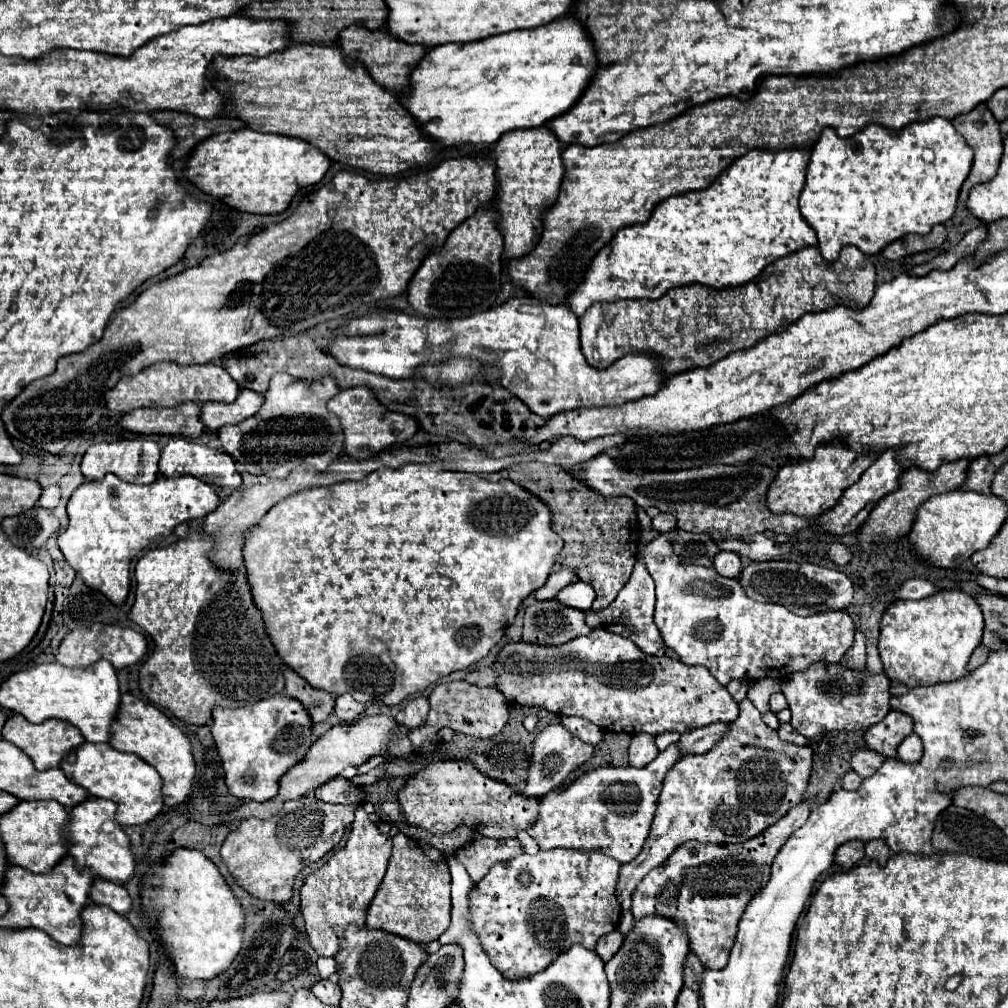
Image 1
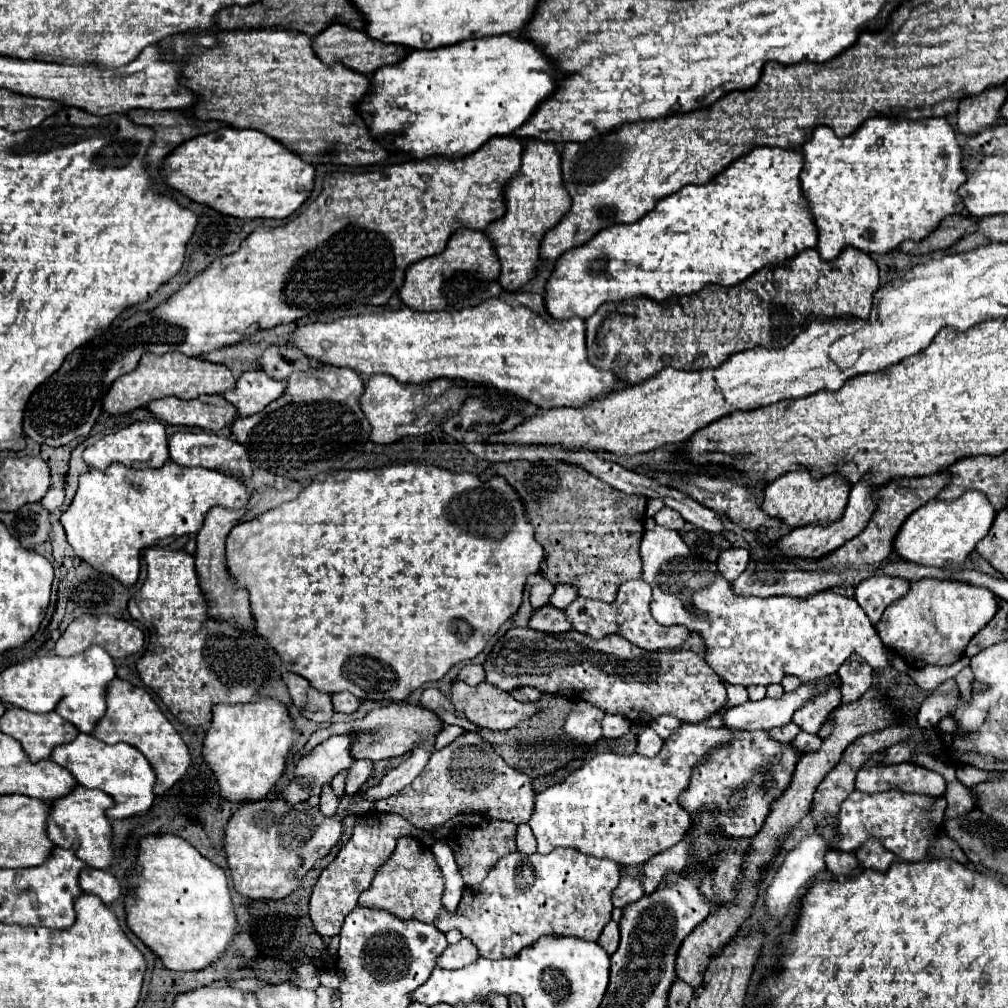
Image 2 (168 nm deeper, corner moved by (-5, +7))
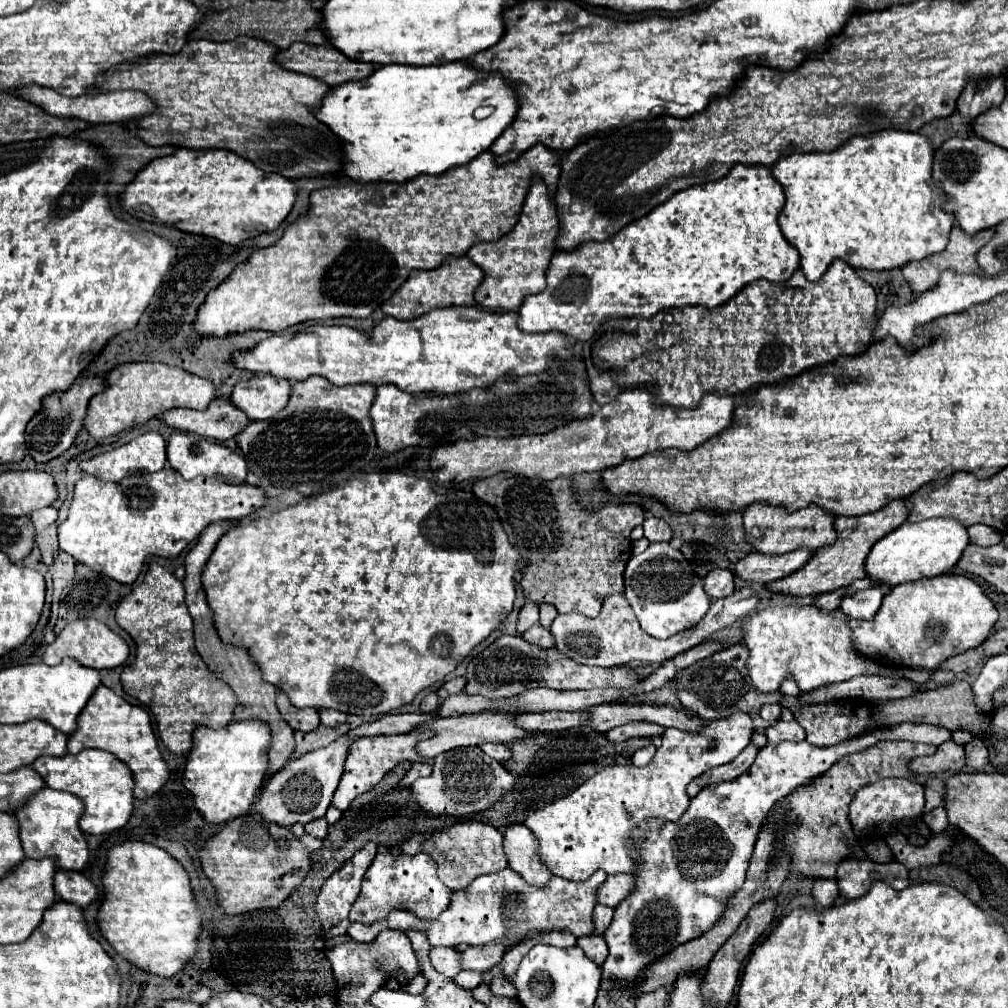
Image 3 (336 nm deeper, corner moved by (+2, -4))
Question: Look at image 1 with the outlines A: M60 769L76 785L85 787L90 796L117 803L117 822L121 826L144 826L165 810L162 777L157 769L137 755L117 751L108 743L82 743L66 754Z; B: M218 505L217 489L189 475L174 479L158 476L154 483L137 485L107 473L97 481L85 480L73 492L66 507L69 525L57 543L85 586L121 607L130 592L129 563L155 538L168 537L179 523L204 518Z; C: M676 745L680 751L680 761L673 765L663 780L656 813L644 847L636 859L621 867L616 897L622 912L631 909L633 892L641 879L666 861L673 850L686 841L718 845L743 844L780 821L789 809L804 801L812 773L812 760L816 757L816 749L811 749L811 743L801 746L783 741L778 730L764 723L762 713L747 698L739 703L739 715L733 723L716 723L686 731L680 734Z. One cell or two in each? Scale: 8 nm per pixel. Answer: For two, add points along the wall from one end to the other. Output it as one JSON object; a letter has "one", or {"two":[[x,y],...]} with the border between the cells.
{"A":"one","B":"one","C":{"two":[[729,724],[723,735],[705,752],[680,758]]}}

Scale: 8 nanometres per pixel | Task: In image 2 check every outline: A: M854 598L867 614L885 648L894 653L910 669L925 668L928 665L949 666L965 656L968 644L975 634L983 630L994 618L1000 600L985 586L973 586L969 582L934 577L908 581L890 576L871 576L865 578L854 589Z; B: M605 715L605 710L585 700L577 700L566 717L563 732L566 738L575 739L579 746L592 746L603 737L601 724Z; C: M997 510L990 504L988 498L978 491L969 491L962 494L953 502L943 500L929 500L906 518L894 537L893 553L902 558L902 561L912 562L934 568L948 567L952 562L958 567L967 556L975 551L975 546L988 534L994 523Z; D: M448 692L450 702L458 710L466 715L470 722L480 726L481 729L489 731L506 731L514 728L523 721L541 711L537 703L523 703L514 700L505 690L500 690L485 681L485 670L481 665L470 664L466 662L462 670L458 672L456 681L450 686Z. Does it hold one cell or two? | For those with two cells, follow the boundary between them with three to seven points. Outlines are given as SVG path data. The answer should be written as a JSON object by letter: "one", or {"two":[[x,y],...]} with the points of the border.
{"A":{"two":[[910,581],[908,589],[881,613],[879,620],[874,625]]},"B":"one","C":"one","D":{"two":[[456,681],[465,681],[474,686],[481,681],[485,681]]}}

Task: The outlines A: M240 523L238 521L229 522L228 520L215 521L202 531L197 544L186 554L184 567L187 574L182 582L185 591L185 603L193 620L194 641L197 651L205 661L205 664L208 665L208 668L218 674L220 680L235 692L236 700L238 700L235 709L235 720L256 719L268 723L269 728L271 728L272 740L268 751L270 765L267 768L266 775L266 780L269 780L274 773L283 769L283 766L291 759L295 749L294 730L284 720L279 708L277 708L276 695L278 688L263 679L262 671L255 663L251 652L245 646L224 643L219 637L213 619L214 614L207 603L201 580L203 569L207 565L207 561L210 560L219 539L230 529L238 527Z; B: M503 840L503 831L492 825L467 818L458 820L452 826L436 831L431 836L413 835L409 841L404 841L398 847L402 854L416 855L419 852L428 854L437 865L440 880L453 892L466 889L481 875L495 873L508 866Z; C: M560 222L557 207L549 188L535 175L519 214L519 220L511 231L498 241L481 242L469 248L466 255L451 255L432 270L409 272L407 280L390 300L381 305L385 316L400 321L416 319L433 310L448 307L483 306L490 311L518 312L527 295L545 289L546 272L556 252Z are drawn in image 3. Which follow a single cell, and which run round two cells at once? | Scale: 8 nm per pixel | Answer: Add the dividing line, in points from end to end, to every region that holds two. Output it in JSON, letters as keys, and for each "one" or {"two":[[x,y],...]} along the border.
{"A":"one","B":"one","C":{"two":[[465,255],[478,266],[483,274],[483,278],[474,293],[474,298],[478,305]]}}

